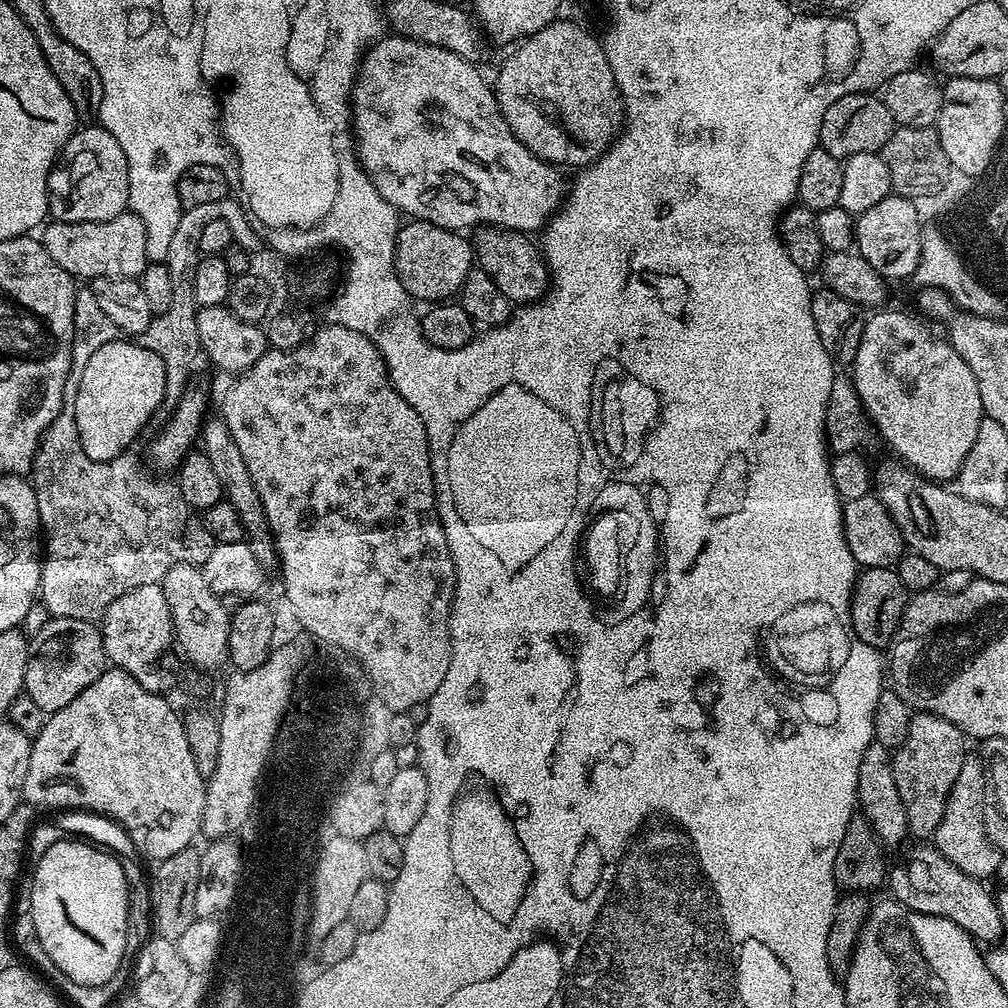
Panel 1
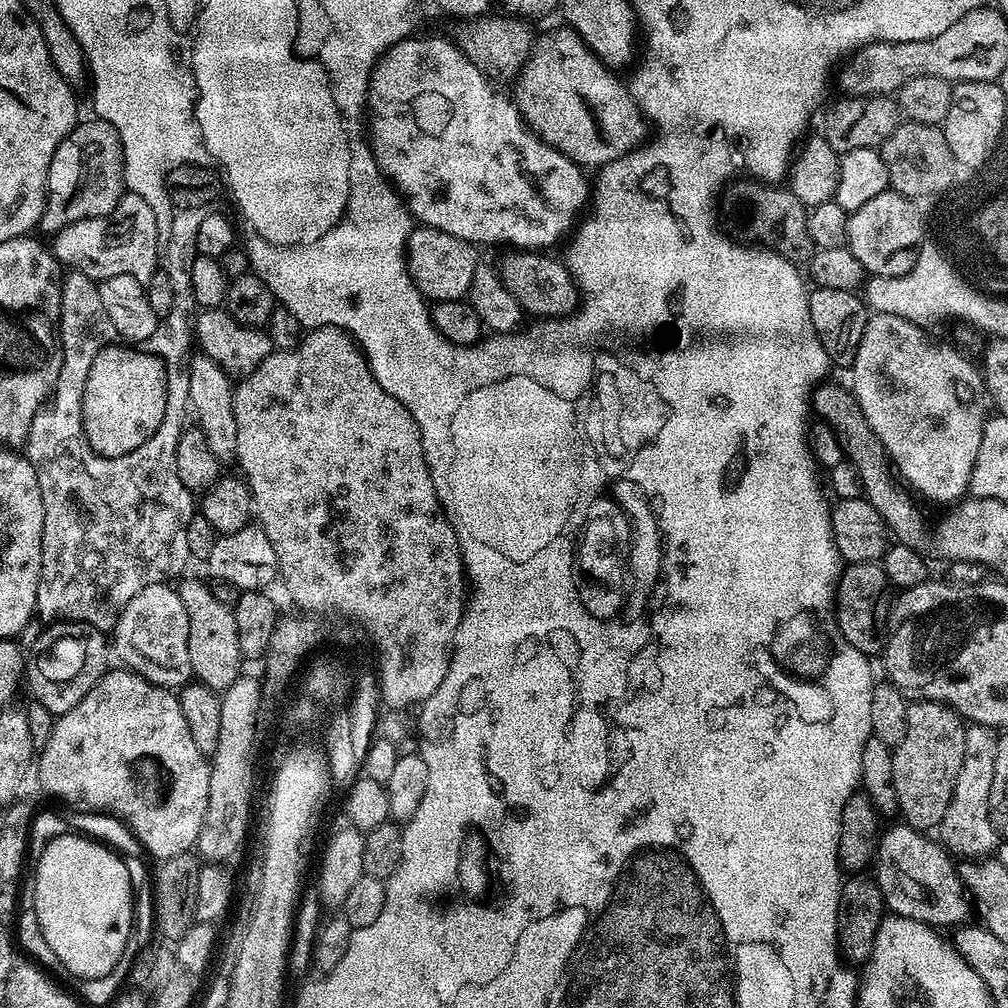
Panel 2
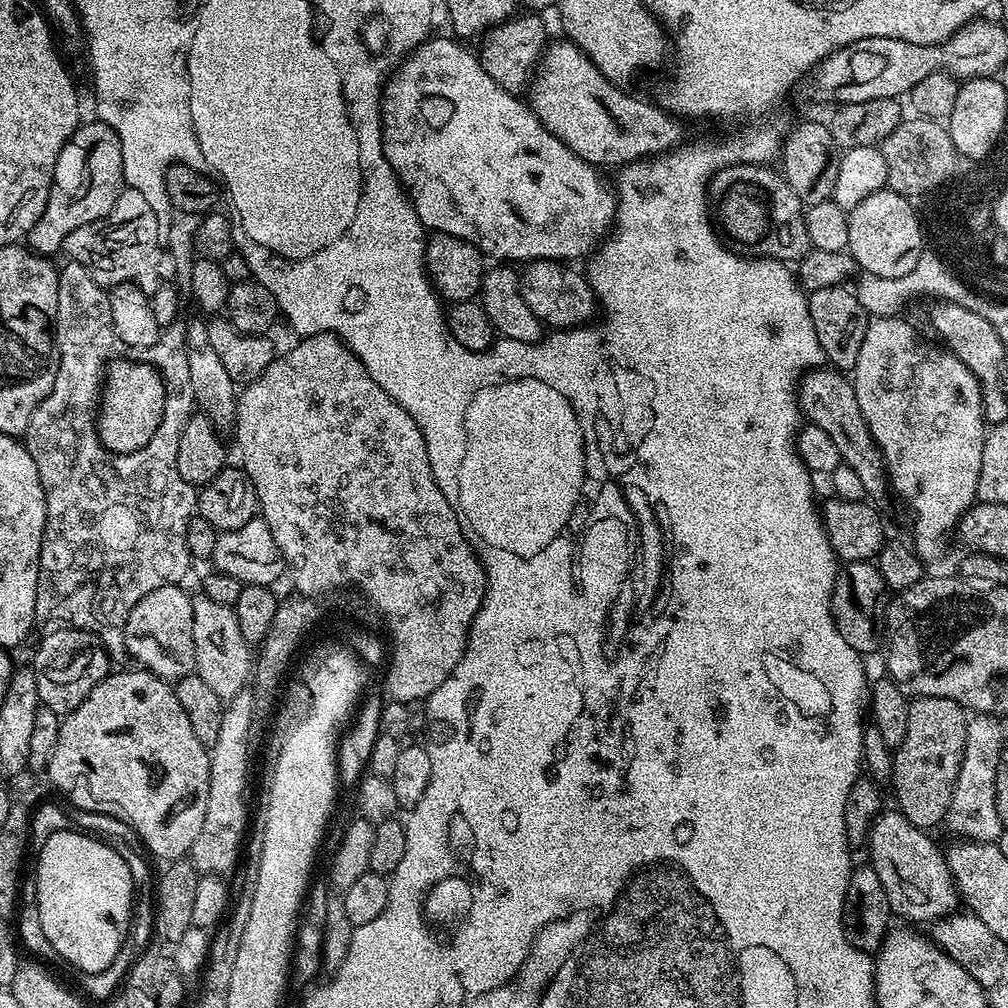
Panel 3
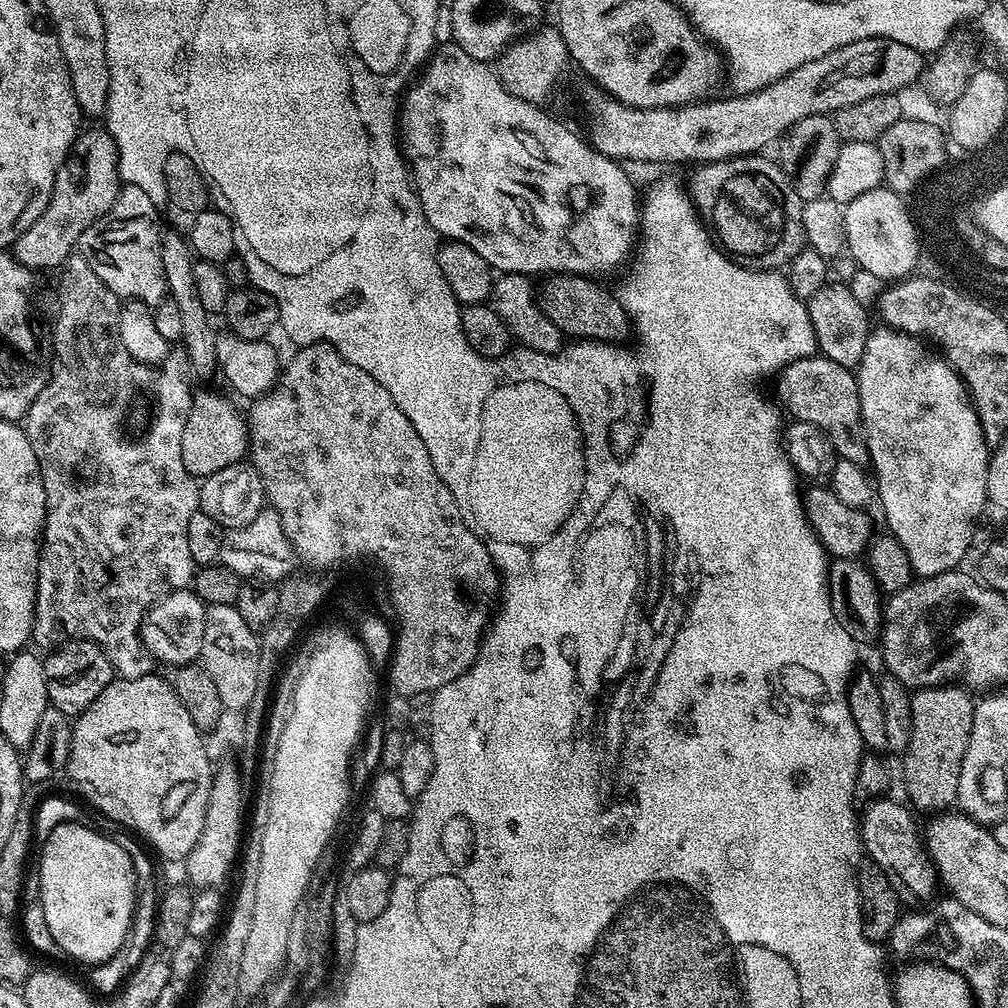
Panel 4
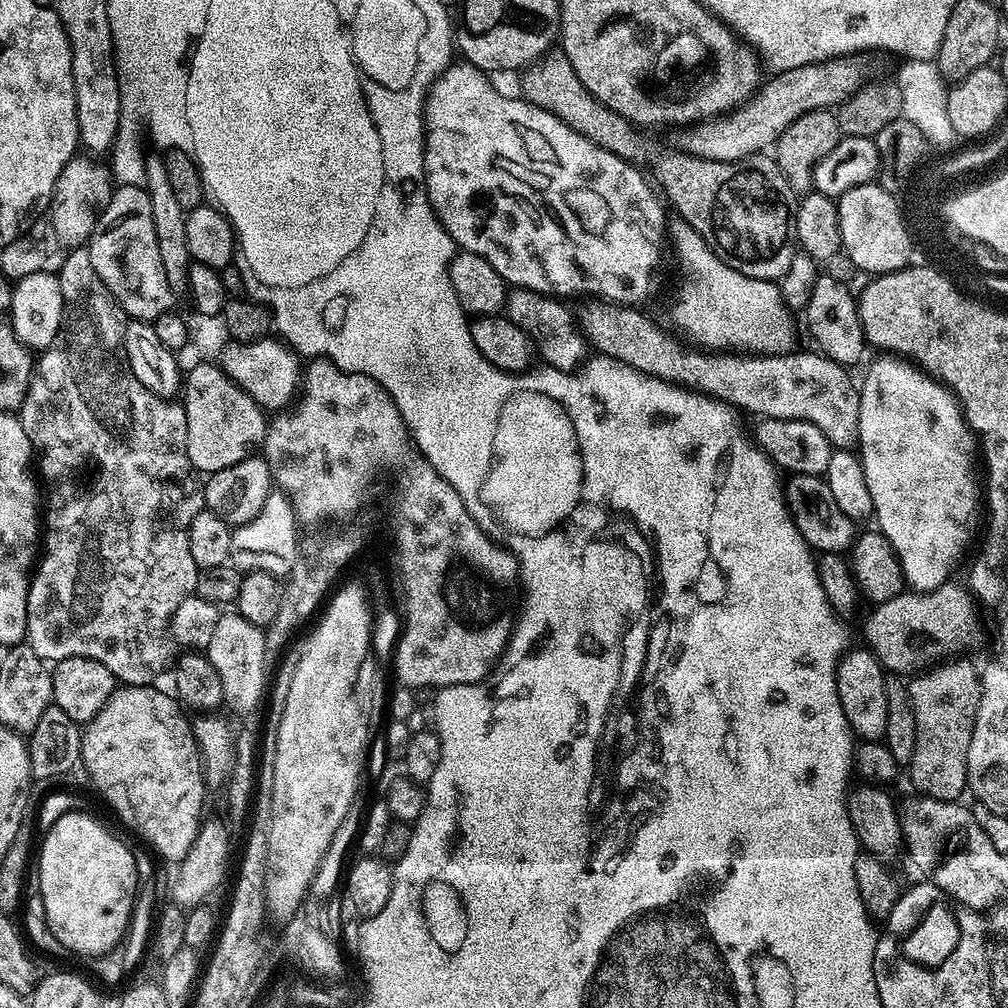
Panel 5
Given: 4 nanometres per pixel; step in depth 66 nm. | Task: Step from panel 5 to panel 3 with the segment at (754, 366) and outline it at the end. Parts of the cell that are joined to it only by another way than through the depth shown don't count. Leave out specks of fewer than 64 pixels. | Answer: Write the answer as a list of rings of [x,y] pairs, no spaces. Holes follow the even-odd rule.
[[[534,260],[523,265],[524,274],[522,272],[522,283],[520,285],[520,293],[522,298],[526,298],[526,306],[530,306],[530,310],[534,310],[534,314],[540,320],[540,323],[552,330],[563,330],[565,328],[579,328],[592,316],[592,311],[597,311],[598,301],[594,293],[592,293],[592,285],[588,283],[583,275],[580,276],[575,272],[575,267],[565,267],[563,263],[555,260]],[[821,366],[805,372],[798,385],[800,411],[807,423],[826,430],[842,463],[854,469],[861,479],[865,497],[873,501],[884,500],[890,496],[890,481],[888,470],[884,466],[884,455],[870,434],[870,426],[866,426],[866,418],[862,418],[862,406],[858,406],[855,383],[844,376],[847,375],[843,371],[831,366]]]

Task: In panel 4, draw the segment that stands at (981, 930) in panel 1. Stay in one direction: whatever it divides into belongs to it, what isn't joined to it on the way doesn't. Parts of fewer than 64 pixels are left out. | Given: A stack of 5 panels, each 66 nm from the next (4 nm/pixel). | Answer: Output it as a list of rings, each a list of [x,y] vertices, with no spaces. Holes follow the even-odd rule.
[[[872,800],[862,808],[858,816],[860,842],[867,859],[877,864],[882,874],[886,874],[901,901],[928,900],[933,895],[932,900],[938,889],[936,868],[925,851],[921,833],[916,833],[916,820],[911,816],[913,813],[901,804],[896,800]]]

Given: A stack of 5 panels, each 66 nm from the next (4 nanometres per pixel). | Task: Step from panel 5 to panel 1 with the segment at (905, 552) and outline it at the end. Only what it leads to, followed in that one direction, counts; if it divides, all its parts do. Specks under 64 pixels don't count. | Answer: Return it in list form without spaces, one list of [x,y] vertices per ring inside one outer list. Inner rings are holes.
[[[876,310],[871,313],[865,319],[864,322],[864,329],[862,330],[862,342],[858,346],[858,354],[856,355],[856,360],[854,363],[850,365],[850,375],[852,377],[852,383],[855,384],[856,386],[856,393],[860,395],[860,401],[863,402],[864,404],[864,410],[868,414],[868,419],[871,421],[871,423],[874,425],[875,431],[878,433],[880,432],[880,436],[882,439],[885,440],[886,443],[889,444],[890,447],[893,448],[895,455],[899,457],[903,463],[907,464],[909,468],[912,469],[913,472],[918,472],[920,473],[921,476],[924,477],[925,480],[935,480],[937,482],[952,482],[955,481],[956,476],[960,472],[960,467],[962,466],[962,462],[966,462],[966,454],[970,454],[970,446],[974,446],[974,438],[978,438],[978,430],[980,429],[980,423],[984,420],[985,414],[984,414],[984,407],[982,406],[982,394],[978,394],[978,382],[974,378],[973,372],[970,370],[970,366],[966,366],[966,362],[962,357],[958,355],[952,348],[951,343],[947,339],[944,340],[939,340],[938,337],[935,336],[934,333],[931,332],[930,329],[927,328],[926,325],[923,324],[925,321],[923,319],[920,320],[915,320],[914,317],[912,316],[907,316],[906,313],[904,312],[880,312],[884,310]]]

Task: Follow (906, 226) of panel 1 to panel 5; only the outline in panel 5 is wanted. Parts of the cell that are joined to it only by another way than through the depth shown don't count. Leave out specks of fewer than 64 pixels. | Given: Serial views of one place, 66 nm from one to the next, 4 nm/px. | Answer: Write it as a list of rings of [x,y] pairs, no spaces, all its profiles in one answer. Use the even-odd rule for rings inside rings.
[[[880,182],[854,186],[854,190],[846,190],[846,194],[836,200],[838,222],[842,230],[842,252],[845,257],[848,255],[853,269],[883,274],[909,267],[905,261],[908,240],[905,239],[904,229],[892,201],[885,185]]]

